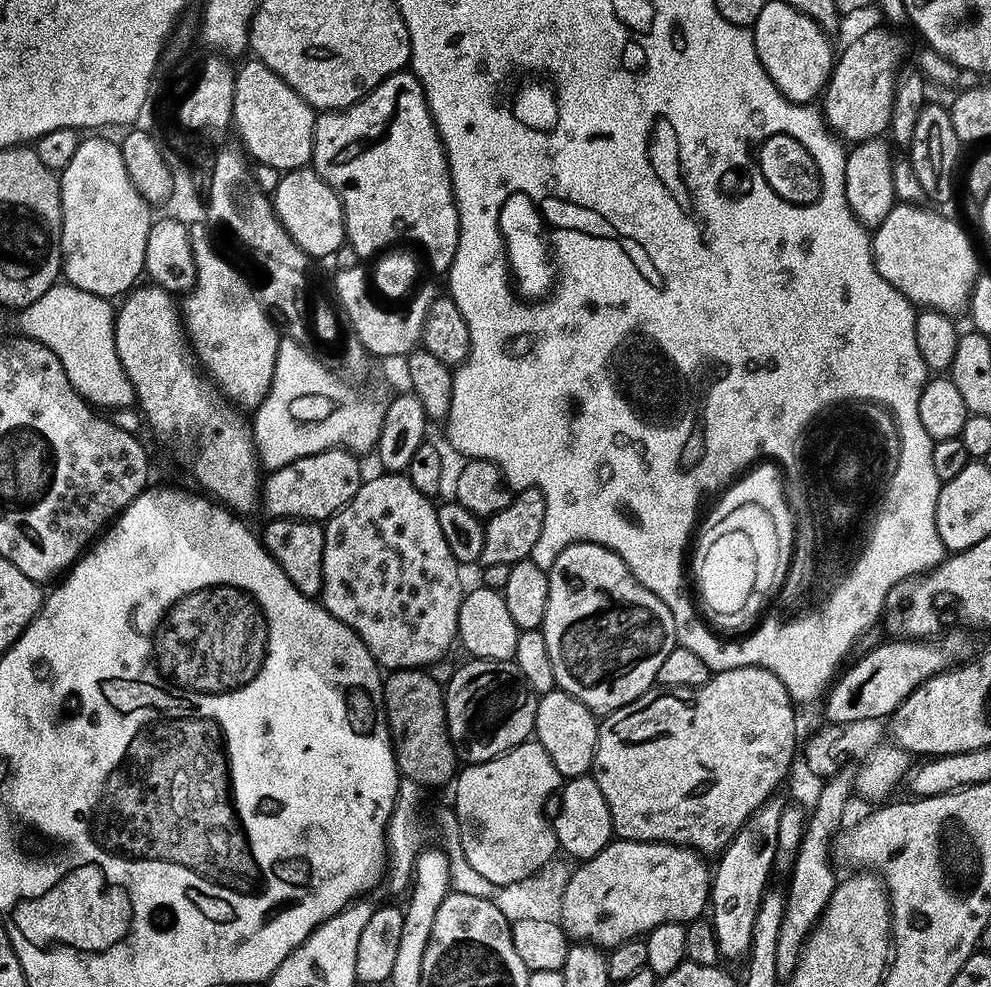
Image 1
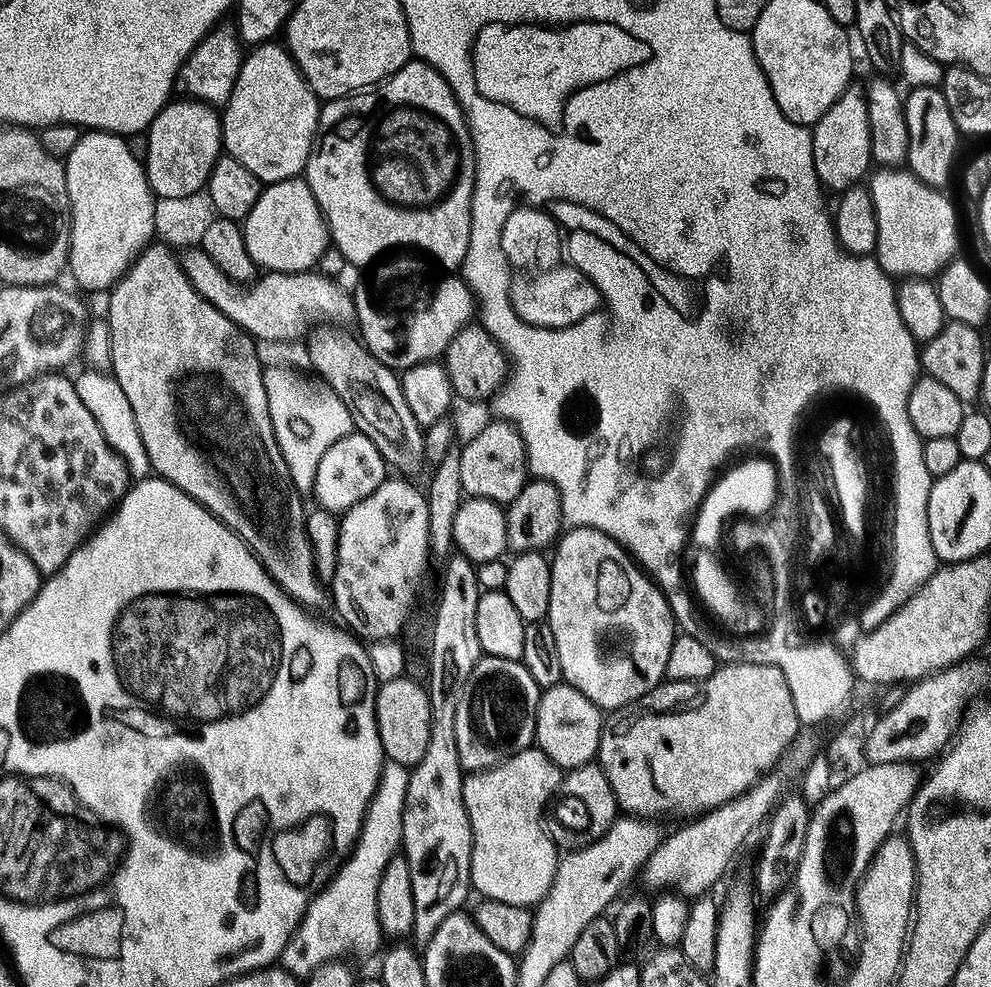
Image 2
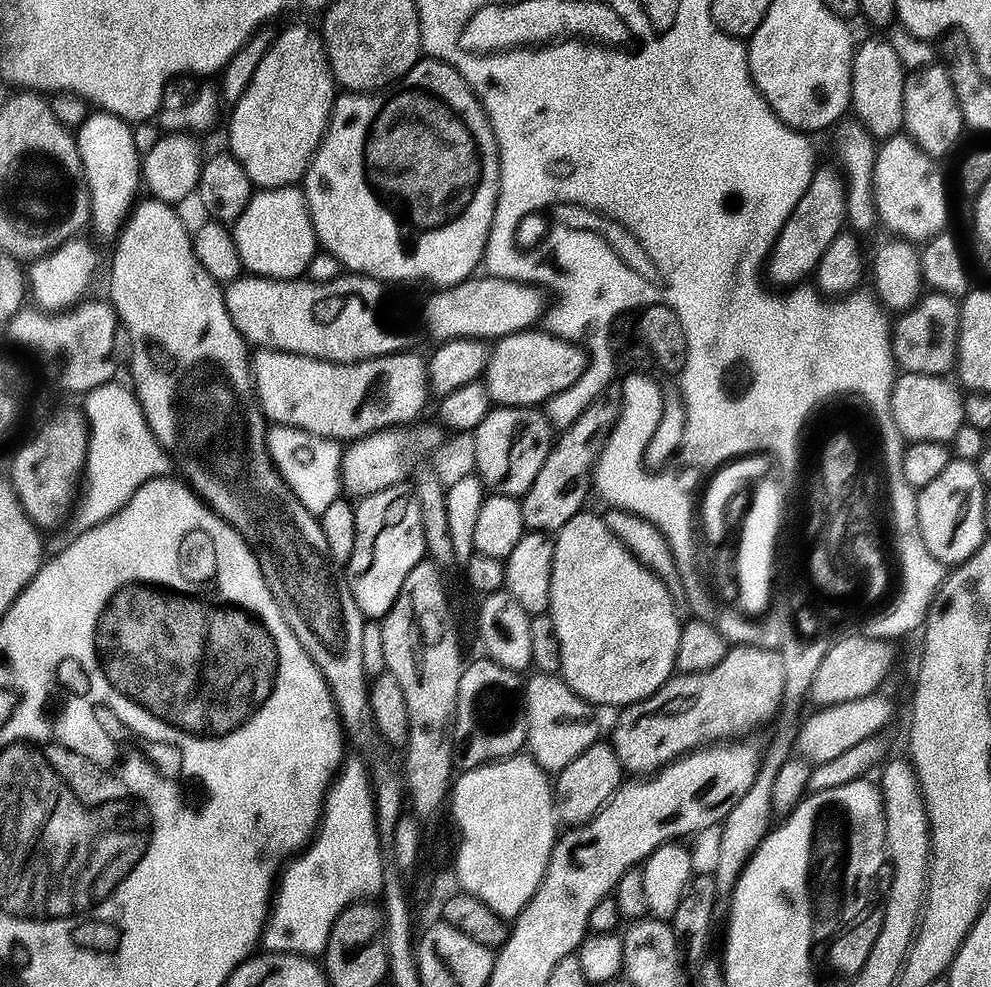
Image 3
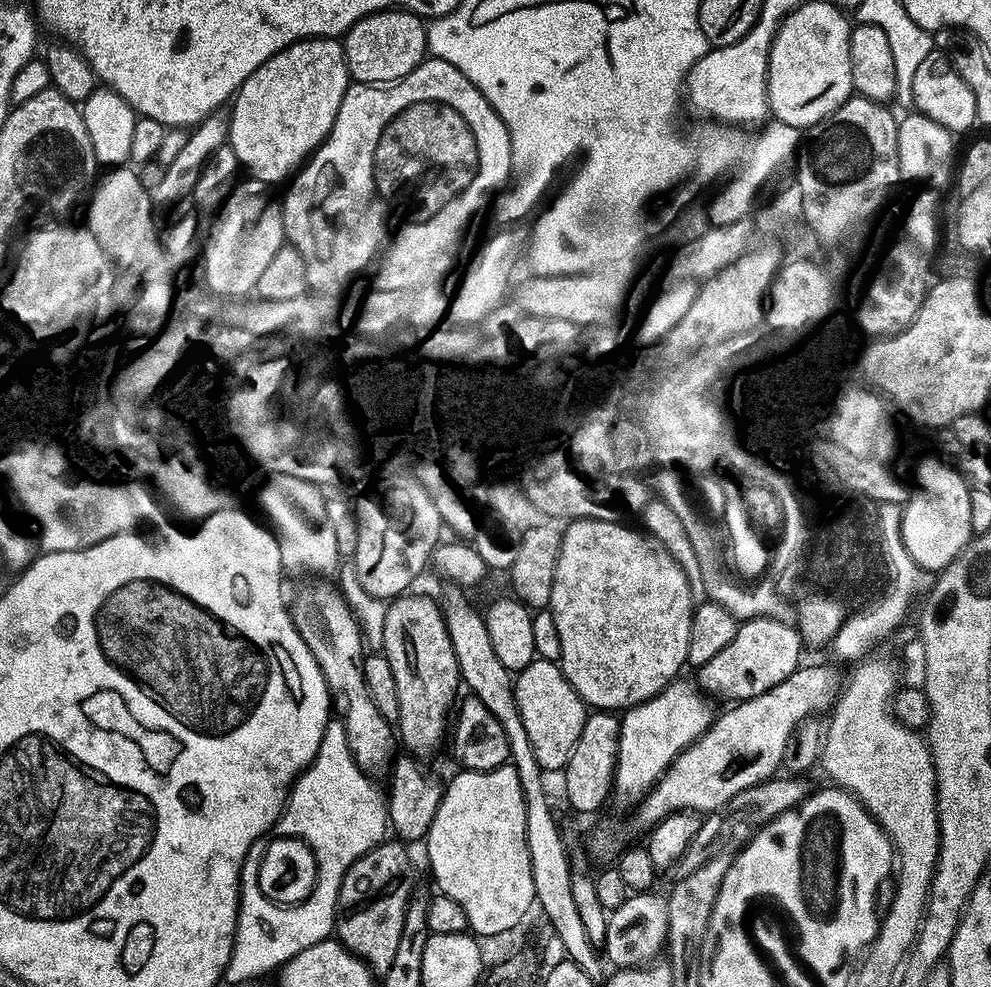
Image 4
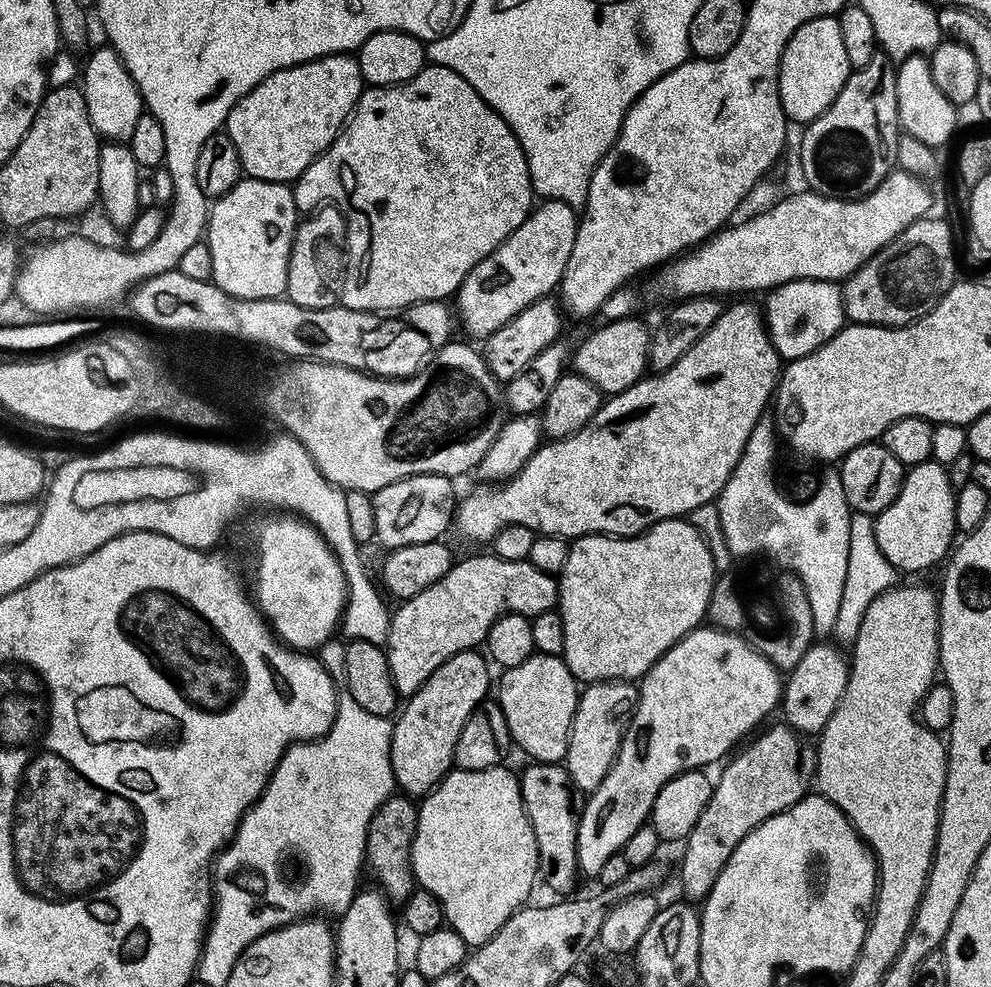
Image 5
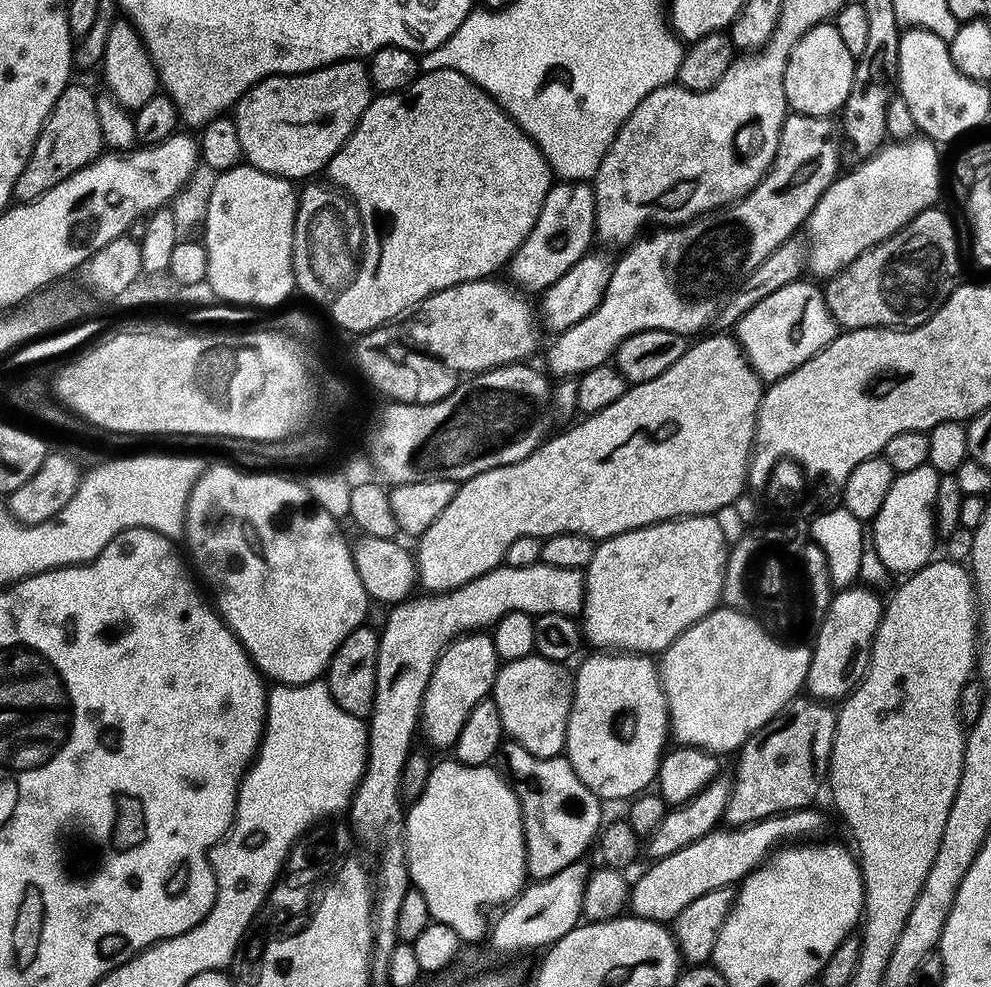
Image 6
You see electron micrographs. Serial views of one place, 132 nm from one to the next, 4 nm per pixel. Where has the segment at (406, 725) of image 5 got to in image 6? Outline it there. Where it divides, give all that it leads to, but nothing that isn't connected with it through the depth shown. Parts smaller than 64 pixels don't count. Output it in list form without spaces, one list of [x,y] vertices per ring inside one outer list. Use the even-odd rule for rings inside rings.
[[[468,633],[449,644],[439,656],[423,696],[420,732],[430,745],[448,749],[455,745],[470,710],[491,693],[499,669],[500,659],[489,633]]]

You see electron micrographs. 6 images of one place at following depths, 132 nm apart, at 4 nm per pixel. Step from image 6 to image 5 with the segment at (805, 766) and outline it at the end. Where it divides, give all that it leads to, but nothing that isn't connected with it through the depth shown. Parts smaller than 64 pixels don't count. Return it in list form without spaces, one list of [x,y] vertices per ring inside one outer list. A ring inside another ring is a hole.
[[[777,722],[723,765],[724,773],[720,781],[715,781],[710,802],[706,802],[682,848],[682,863],[678,868],[680,888],[689,896],[685,896],[689,901],[700,902],[707,897],[731,852],[748,832],[752,832],[768,817],[777,816],[804,799],[806,789],[804,776],[800,773],[799,739],[801,737],[787,724]]]

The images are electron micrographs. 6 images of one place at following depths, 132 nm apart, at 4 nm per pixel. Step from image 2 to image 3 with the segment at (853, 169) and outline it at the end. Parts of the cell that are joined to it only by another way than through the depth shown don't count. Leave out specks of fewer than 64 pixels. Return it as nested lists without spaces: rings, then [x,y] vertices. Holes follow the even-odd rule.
[[[817,167],[812,173],[810,186],[806,186],[806,194],[794,206],[794,210],[786,218],[782,230],[776,236],[770,255],[766,260],[766,276],[780,286],[796,286],[813,275],[816,263],[826,254],[826,246],[834,242],[834,238],[845,227],[848,214],[846,185],[841,173],[835,167]]]

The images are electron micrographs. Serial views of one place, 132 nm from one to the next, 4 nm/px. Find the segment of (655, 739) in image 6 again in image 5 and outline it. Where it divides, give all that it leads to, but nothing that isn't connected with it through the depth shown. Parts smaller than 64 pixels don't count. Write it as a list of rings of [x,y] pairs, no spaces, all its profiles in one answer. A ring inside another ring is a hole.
[[[601,680],[587,685],[580,692],[580,700],[574,710],[572,729],[568,732],[566,767],[569,781],[584,794],[590,794],[606,778],[616,761],[624,733],[632,719],[638,699],[635,683],[622,680]]]

